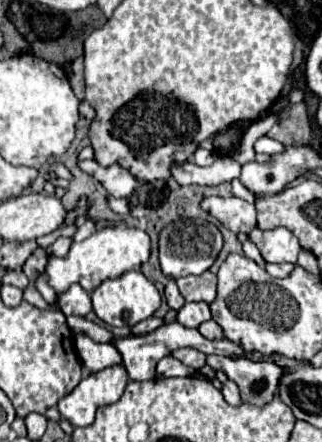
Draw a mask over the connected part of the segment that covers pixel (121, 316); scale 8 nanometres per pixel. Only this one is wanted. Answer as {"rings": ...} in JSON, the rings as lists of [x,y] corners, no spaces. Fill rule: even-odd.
{"rings":[[[129,271],[121,275],[121,279],[107,279],[93,291],[91,299],[97,317],[111,327],[133,327],[135,323],[153,317],[153,313],[161,305],[161,295],[157,287],[141,271]]]}

